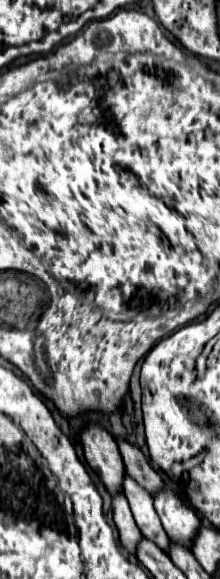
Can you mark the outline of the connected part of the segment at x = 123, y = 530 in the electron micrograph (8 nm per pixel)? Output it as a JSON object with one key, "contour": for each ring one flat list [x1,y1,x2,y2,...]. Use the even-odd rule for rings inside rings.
{"contour":[[118,494,112,498,112,506,114,506,114,524,118,528,120,534,120,546,128,552,128,554,136,554,138,542,142,540,142,534,134,522,134,516,130,512,128,500,124,498,124,494]]}

